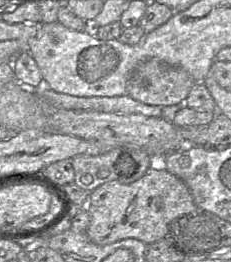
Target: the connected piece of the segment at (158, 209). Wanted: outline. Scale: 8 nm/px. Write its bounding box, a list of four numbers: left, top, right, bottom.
[85,160,196,245]

